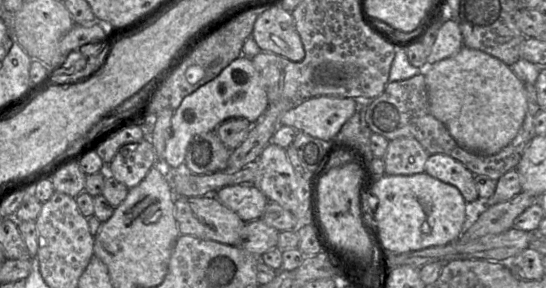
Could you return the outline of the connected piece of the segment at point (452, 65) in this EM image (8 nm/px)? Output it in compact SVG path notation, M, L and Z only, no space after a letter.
M464 46L454 55L424 69L430 112L448 129L462 148L478 154L493 155L506 147L518 134L525 119L528 103L525 83L509 65L478 49Z

